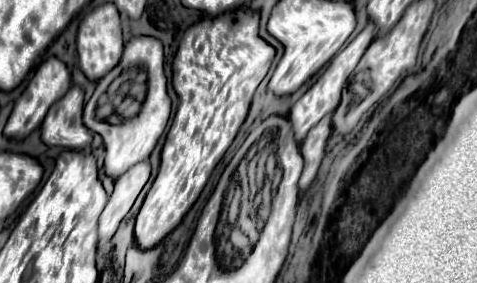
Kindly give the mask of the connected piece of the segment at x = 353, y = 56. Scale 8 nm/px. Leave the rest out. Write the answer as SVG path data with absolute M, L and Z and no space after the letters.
M368 22L368 24L364 26L364 30L362 30L350 44L346 44L346 46L330 60L328 68L326 68L324 74L316 80L316 84L314 84L312 88L308 88L308 90L302 94L302 98L292 106L288 118L290 118L292 126L294 126L294 134L296 134L296 140L298 140L298 142L304 140L304 134L308 134L308 130L310 130L312 126L316 126L316 122L320 122L320 118L322 118L324 114L336 110L336 106L340 104L342 86L344 86L346 78L352 74L352 70L356 68L358 60L362 58L362 54L364 54L366 48L370 46L370 42L374 40L374 32L376 32L376 26L374 26L372 22Z

